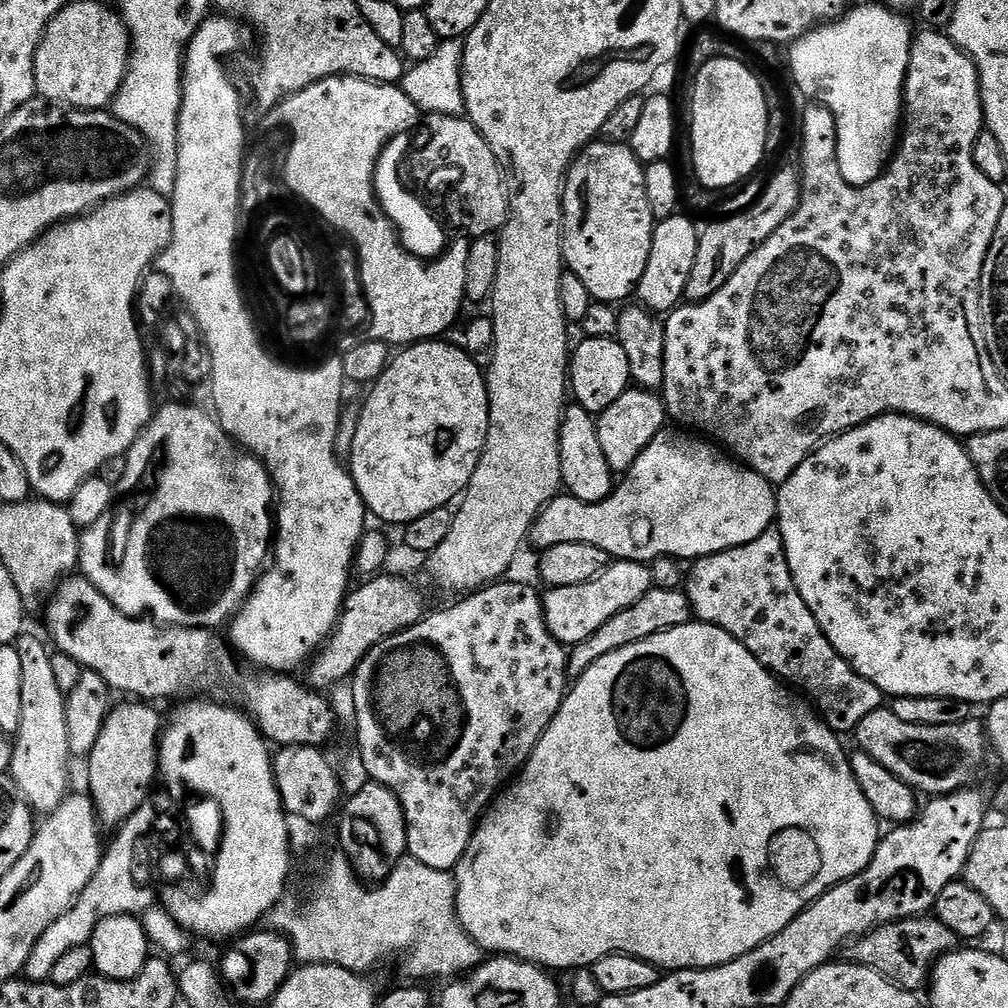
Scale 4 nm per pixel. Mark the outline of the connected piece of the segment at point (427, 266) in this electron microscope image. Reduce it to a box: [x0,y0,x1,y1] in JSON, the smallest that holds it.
[282,76,469,346]

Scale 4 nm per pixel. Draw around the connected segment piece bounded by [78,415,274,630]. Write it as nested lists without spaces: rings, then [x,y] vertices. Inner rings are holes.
[[[211,415],[208,420],[200,420],[200,424],[196,424],[196,428],[192,428],[192,436],[188,436],[188,440],[184,440],[184,452],[176,452],[176,456],[171,456],[166,460],[164,466],[164,473],[161,474],[160,481],[156,484],[156,493],[153,494],[152,501],[145,506],[144,513],[133,522],[132,529],[128,532],[128,541],[124,544],[124,557],[121,558],[120,564],[116,566],[110,564],[108,560],[110,548],[98,548],[94,533],[87,529],[80,537],[79,569],[118,611],[125,612],[128,616],[140,618],[147,614],[155,623],[165,626],[176,624],[179,628],[220,630],[223,624],[225,627],[239,612],[240,605],[247,600],[252,585],[256,583],[269,559],[270,545],[274,540],[274,485],[272,478],[268,475],[263,464],[251,452],[241,448],[225,432],[215,415]]]

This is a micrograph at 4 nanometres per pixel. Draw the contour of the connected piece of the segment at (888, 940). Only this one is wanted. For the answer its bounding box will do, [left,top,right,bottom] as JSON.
[851,915,958,993]

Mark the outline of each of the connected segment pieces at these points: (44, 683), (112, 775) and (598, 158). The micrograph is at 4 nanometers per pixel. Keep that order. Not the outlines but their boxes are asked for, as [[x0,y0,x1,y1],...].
[[10,634,70,814],[86,702,162,829],[562,142,657,305]]

